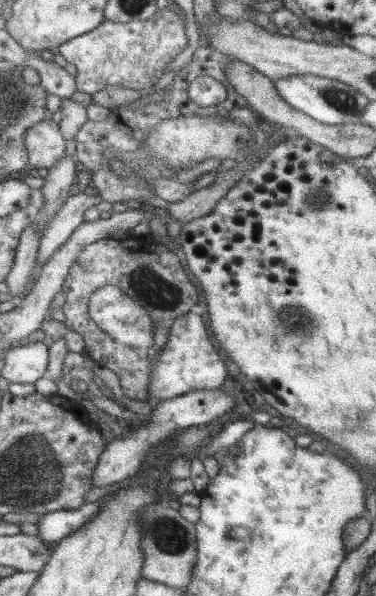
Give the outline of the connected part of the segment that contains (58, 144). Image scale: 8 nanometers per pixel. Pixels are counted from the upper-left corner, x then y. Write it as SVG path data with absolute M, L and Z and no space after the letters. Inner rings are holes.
M43 119L28 130L26 149L31 171L38 168L50 170L66 156L67 139L61 132L60 124L52 119Z

